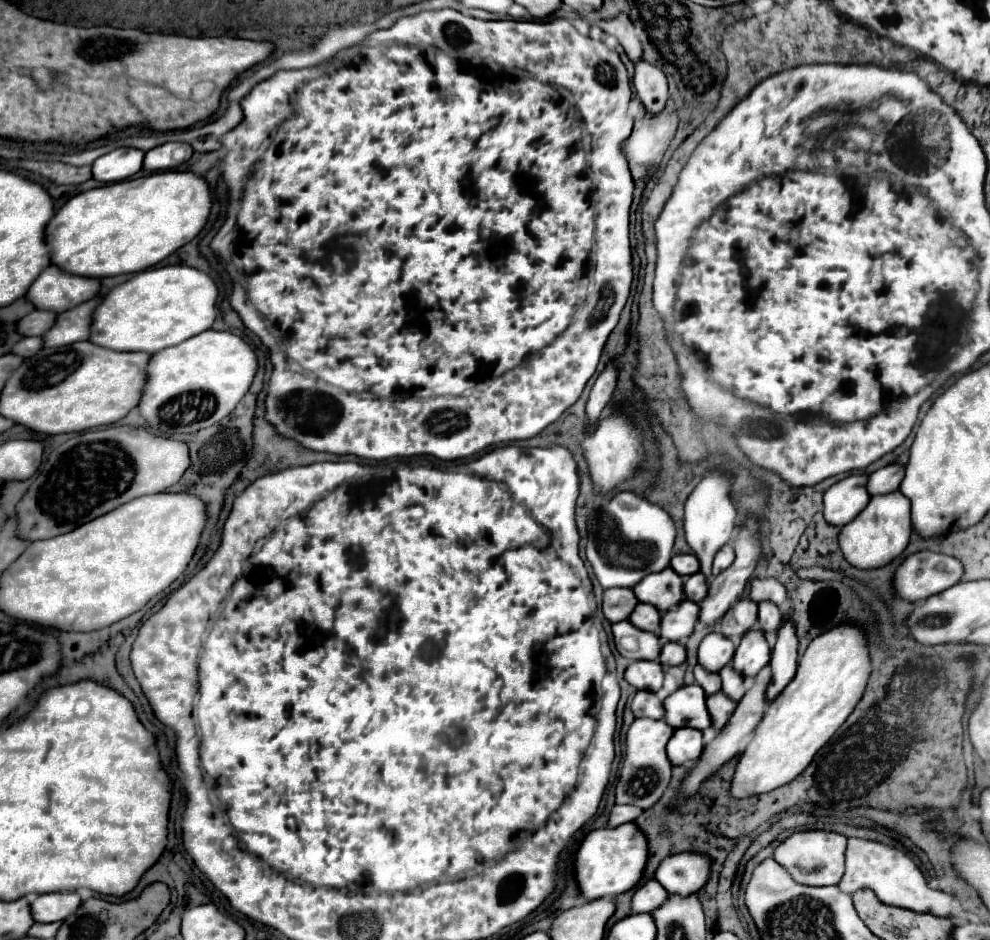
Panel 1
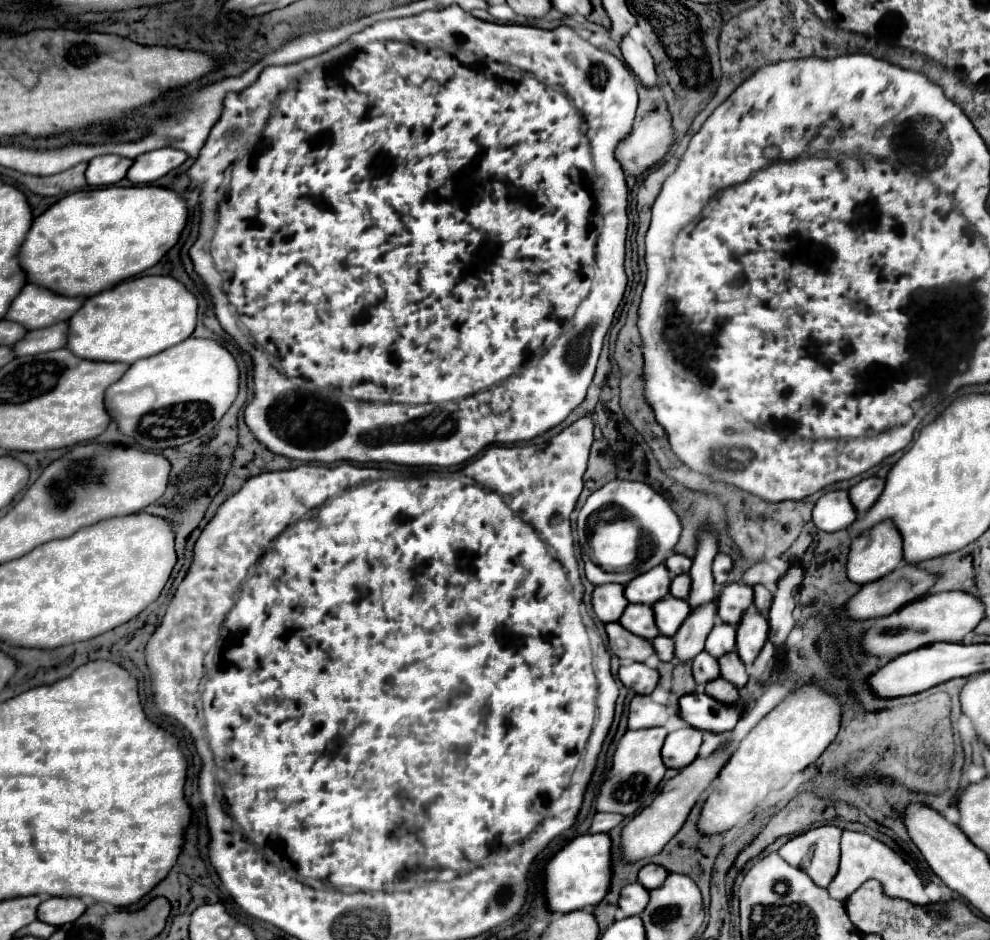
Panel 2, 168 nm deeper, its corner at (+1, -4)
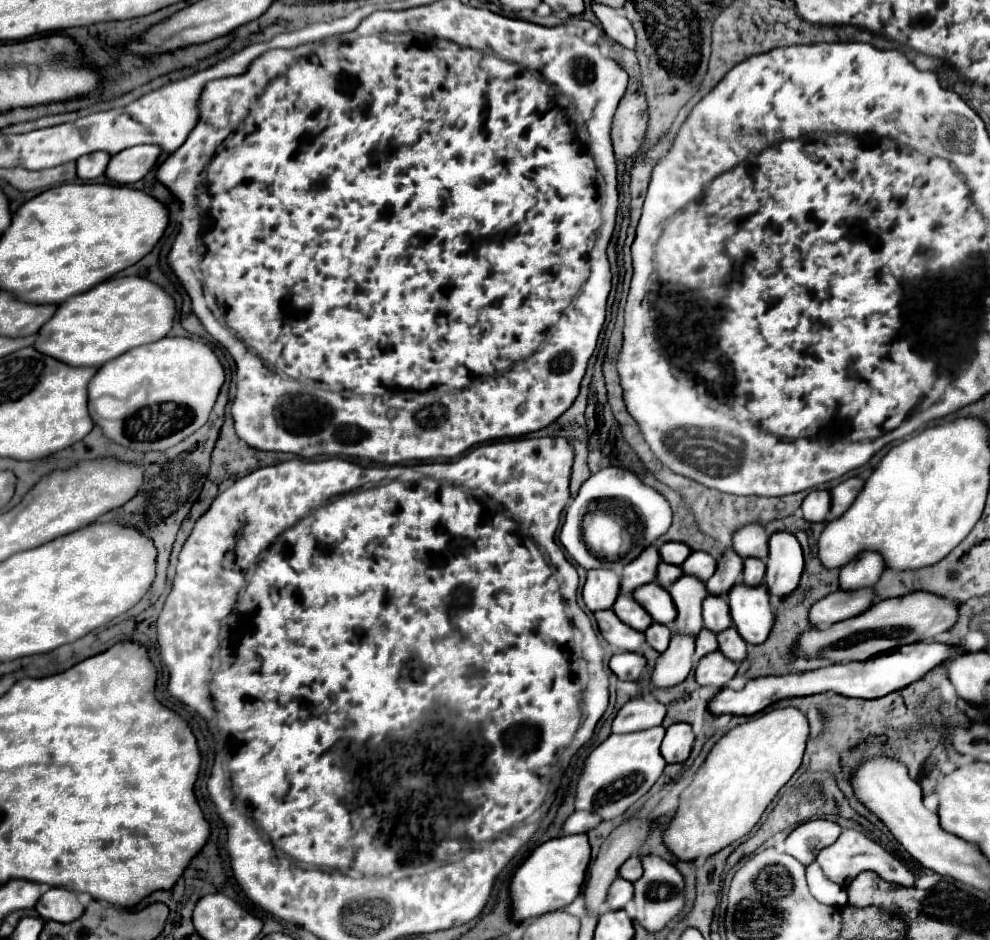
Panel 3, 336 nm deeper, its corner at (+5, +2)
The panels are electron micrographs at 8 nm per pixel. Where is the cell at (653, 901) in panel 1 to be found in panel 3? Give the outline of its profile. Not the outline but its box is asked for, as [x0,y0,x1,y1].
[607,878,633,910]

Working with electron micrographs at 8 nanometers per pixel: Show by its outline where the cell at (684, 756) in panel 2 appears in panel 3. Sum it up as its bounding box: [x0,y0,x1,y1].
[661,724,695,764]

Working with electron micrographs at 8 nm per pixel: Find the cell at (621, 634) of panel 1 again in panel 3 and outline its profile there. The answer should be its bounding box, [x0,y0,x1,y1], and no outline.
[595,610,645,652]

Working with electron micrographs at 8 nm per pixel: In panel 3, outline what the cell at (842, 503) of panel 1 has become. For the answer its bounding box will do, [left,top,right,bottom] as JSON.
[801,490,831,522]

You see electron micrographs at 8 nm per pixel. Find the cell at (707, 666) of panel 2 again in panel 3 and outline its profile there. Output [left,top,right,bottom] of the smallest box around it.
[695,628,719,658]

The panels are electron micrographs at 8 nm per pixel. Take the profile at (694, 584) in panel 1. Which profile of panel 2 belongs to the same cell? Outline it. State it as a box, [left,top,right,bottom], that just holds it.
[671,574,691,600]

